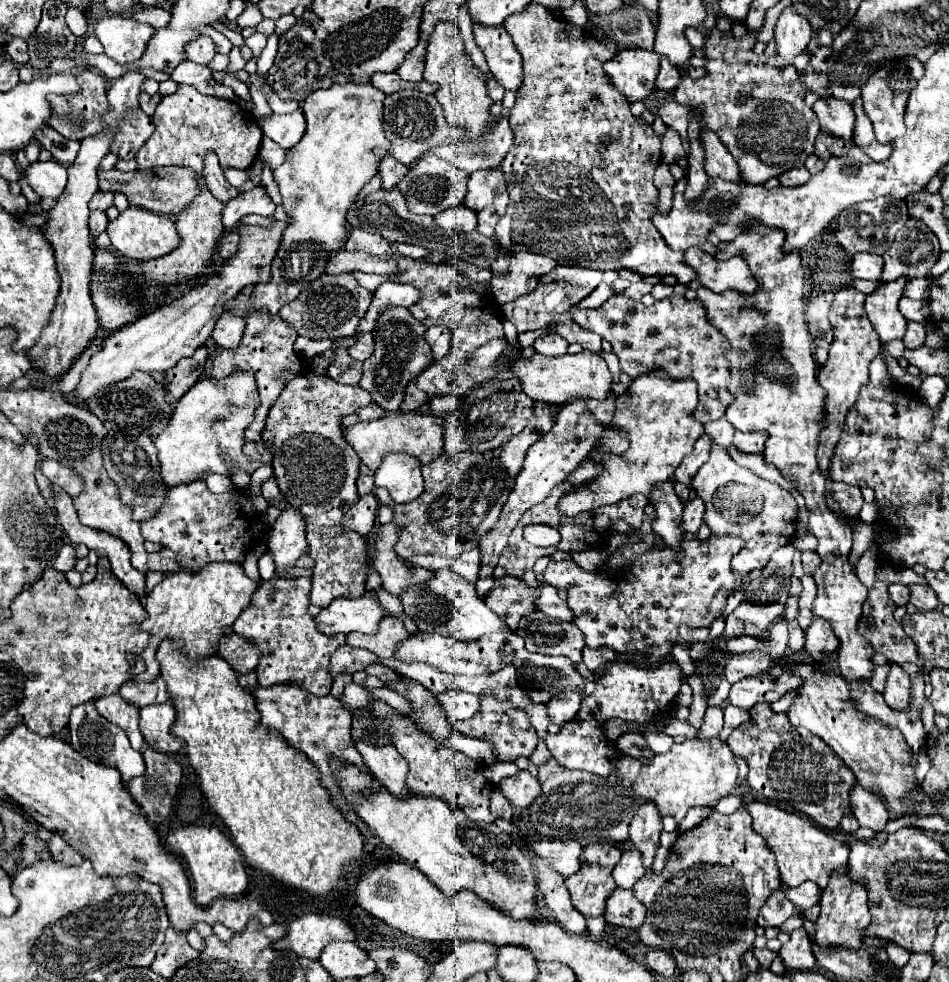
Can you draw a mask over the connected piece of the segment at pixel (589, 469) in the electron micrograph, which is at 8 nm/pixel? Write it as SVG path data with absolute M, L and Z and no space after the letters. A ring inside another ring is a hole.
M584 462L584 464L580 464L580 466L572 472L570 482L588 482L588 480L592 480L598 472L600 472L600 468L596 468L596 466L590 464L590 462Z

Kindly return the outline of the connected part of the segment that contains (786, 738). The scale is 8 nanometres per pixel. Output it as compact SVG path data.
M770 704L752 706L750 720L730 734L728 746L736 756L746 758L750 766L746 780L764 798L786 810L802 812L828 830L836 830L844 816L852 816L850 792L856 776L828 750L822 738L816 738L808 730L792 728L786 712L774 712Z

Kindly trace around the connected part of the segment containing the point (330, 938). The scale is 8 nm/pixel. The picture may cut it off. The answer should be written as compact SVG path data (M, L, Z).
M306 914L290 922L286 936L276 940L272 948L292 950L302 958L318 960L324 946L336 940L354 940L354 932L346 922L326 914Z

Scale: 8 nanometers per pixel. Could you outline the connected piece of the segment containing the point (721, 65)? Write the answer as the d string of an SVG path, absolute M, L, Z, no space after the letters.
M714 28L710 32L710 40L702 56L708 74L700 80L682 78L676 90L672 92L676 102L692 108L700 106L704 110L704 124L718 134L722 144L726 144L728 152L736 158L740 180L744 184L764 184L770 178L778 178L778 174L782 174L784 170L802 166L804 160L814 152L814 140L820 132L820 124L816 122L814 116L816 112L808 108L804 102L806 90L804 84L800 82L800 76L796 74L796 68L790 63L782 70L776 67L762 68L770 65L762 64L764 58L752 52L754 44L756 44L756 32L746 32L746 36L738 40L730 32L720 32L718 28Z

